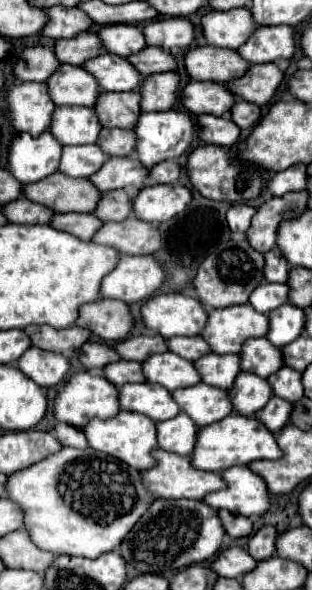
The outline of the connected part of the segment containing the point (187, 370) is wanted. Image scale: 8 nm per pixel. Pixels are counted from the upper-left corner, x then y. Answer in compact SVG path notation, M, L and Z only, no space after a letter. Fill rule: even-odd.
M171 351L151 355L143 363L143 367L145 367L145 377L149 383L159 383L169 391L201 383L201 375L195 363L179 355L173 355Z

